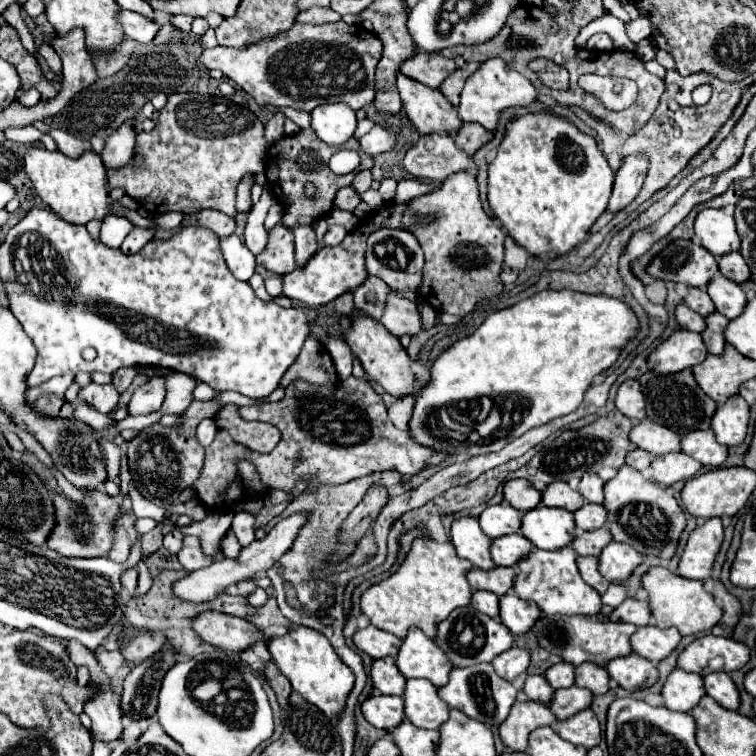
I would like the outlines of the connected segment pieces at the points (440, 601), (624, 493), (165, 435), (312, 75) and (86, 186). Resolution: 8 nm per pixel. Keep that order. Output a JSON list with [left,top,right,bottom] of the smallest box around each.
[[361,538,473,638],[579,466,685,560],[127,400,219,508],[201,20,383,112],[25,148,111,226]]

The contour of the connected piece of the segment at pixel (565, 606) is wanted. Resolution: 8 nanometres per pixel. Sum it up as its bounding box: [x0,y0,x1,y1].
[515,548,601,616]

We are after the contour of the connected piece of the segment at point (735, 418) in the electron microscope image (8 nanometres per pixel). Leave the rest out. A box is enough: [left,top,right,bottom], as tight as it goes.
[711,396,749,446]

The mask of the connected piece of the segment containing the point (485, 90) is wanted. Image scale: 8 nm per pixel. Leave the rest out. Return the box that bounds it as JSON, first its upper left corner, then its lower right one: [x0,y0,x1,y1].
[457,60,539,132]

